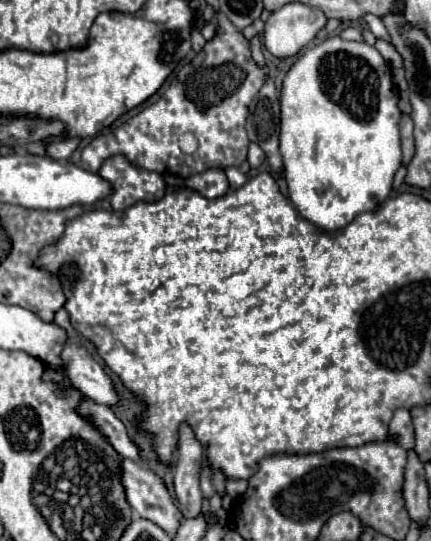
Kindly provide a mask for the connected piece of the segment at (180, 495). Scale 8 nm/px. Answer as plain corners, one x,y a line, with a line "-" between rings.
180,427
180,445
174,471
174,491
178,499
178,509
184,519
196,519
200,515
202,493
200,493
200,463
202,445
198,445
190,427

